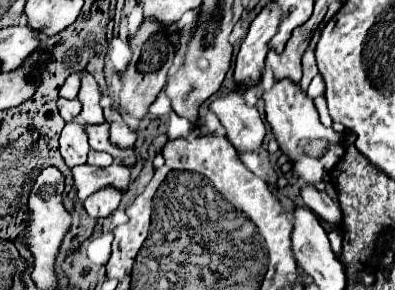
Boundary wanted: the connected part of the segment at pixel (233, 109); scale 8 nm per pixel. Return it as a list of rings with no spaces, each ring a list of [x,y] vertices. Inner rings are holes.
[[[242,91],[228,93],[210,103],[210,111],[226,129],[228,141],[238,151],[258,151],[264,139],[264,123],[256,107],[246,105]]]

